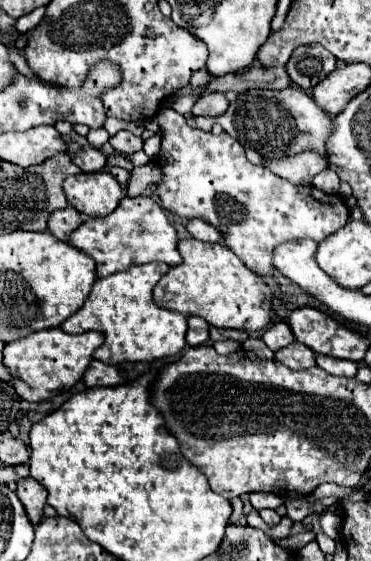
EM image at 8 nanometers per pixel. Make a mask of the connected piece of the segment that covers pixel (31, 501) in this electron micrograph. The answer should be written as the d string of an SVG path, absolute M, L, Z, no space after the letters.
M30 476L30 478L24 478L18 482L16 494L18 494L20 502L24 504L28 518L36 524L42 518L42 508L46 504L46 494L48 494L46 488Z

